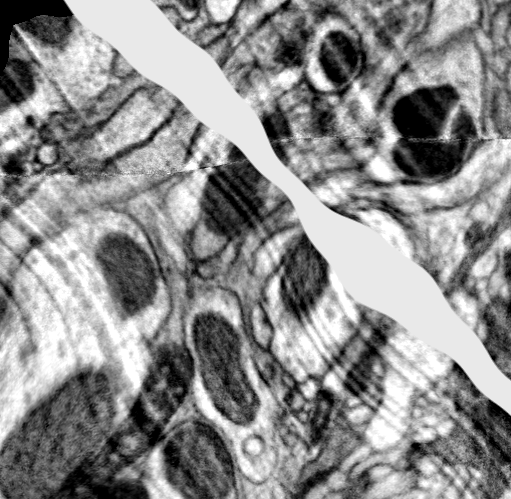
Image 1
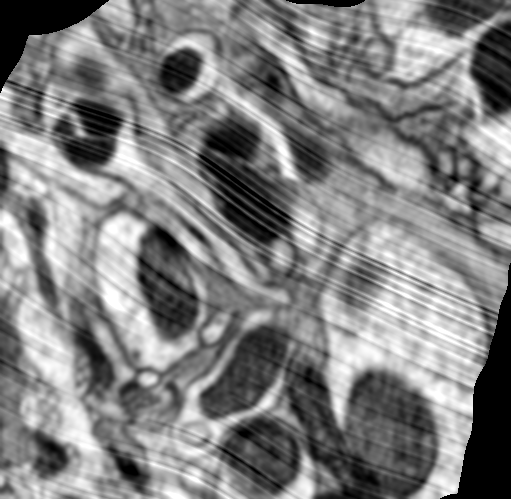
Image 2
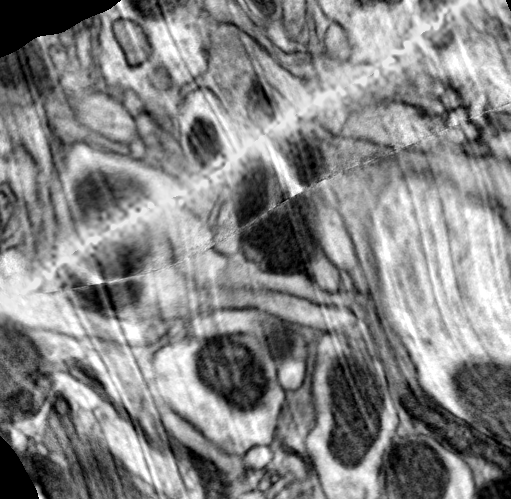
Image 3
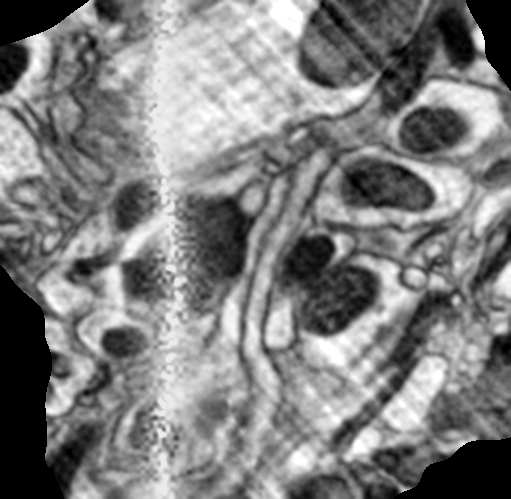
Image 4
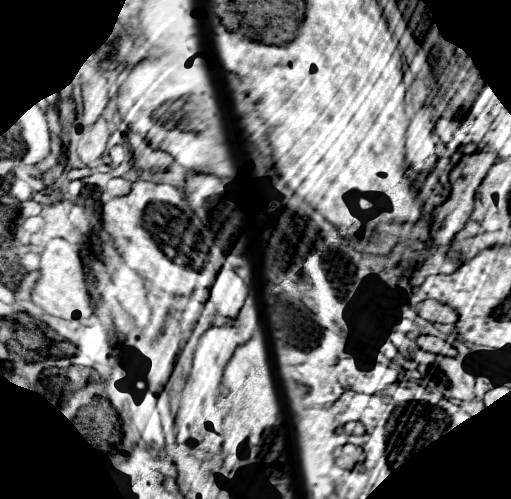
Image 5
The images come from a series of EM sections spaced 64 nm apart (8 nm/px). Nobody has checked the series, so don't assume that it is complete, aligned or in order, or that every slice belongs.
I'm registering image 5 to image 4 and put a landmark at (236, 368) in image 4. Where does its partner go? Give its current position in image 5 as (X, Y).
(248, 351)

